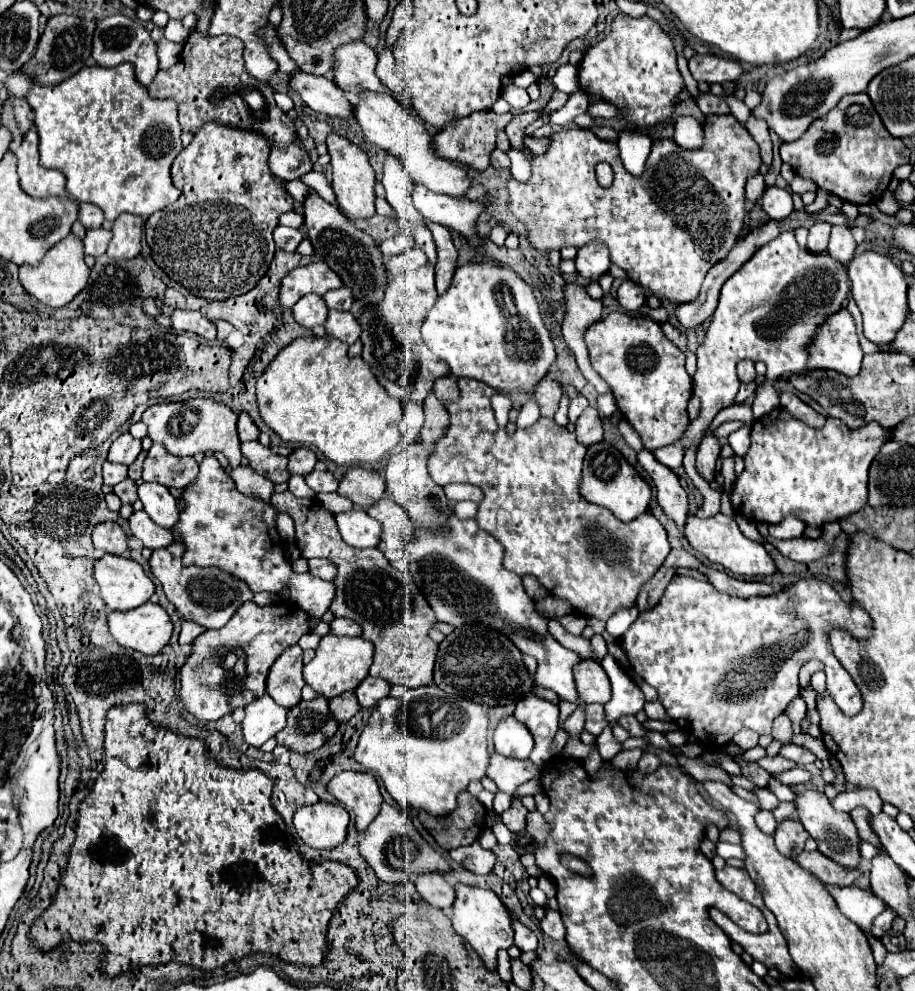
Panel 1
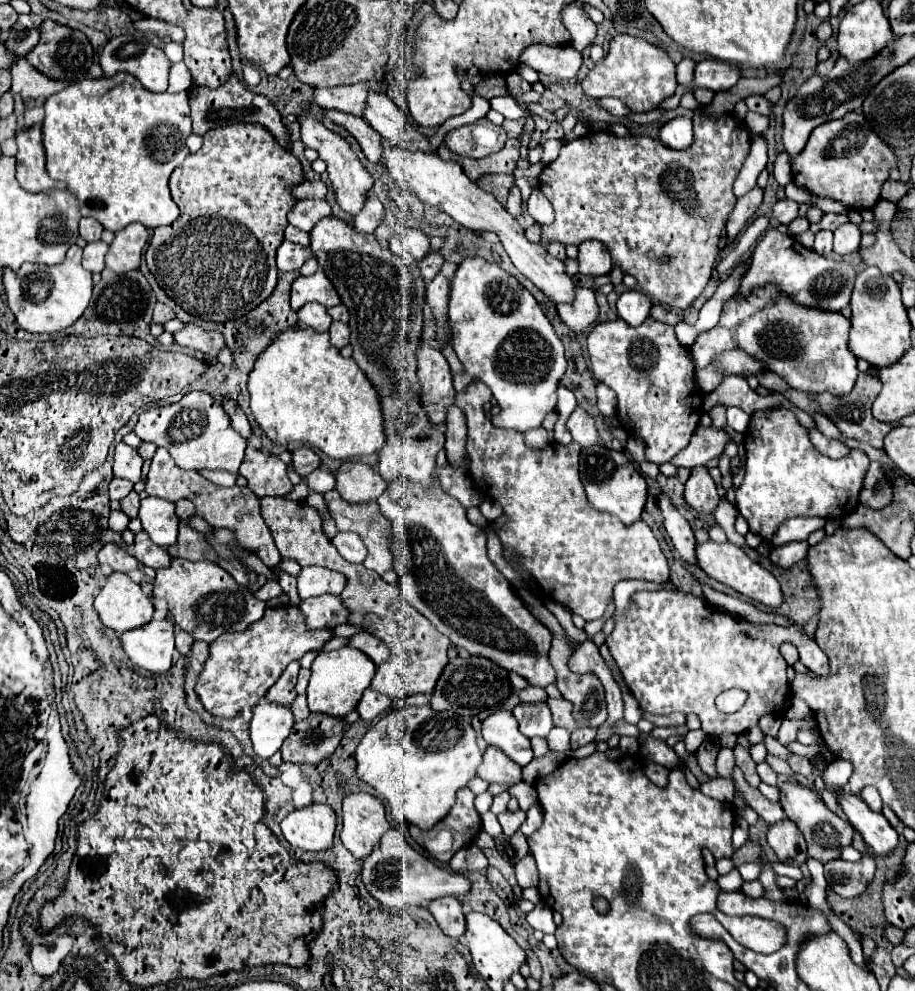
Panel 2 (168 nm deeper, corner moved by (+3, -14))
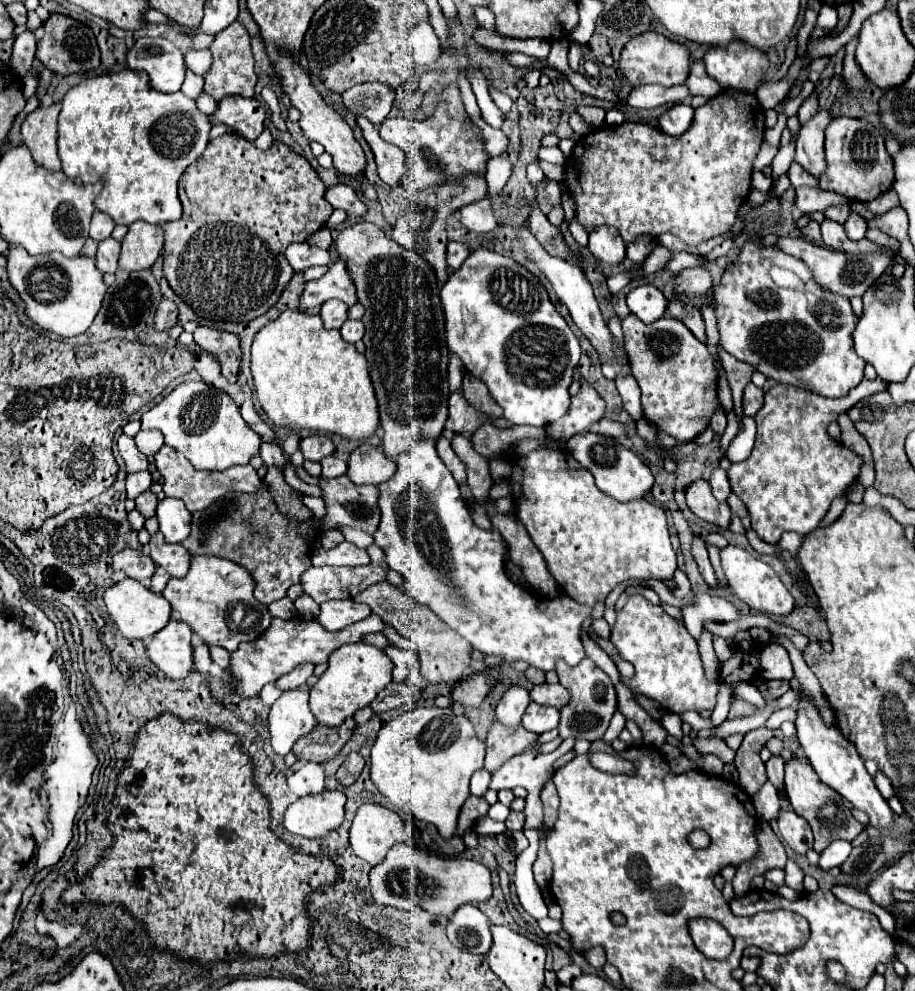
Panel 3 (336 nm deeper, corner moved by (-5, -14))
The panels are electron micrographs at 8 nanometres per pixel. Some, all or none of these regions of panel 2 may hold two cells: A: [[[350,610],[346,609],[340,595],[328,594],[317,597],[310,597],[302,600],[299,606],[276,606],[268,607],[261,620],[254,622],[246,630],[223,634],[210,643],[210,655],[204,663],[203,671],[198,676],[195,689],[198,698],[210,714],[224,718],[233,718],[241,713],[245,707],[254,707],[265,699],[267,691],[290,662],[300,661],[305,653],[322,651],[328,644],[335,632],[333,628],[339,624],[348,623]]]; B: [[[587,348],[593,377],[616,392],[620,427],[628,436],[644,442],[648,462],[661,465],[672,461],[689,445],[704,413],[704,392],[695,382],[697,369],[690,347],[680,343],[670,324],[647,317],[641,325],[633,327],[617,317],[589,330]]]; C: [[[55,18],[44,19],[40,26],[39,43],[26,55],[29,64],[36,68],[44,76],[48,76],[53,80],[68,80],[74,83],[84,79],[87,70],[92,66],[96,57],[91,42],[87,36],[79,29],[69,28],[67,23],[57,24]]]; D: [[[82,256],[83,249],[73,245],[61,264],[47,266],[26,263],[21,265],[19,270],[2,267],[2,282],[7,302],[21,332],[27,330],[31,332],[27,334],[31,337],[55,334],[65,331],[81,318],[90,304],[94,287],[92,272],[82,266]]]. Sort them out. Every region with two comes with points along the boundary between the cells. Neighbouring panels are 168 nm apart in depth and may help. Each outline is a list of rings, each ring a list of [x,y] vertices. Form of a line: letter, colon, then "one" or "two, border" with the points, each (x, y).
A: two, border (298, 607), (305, 618), (305, 624), (310, 628), (330, 627), (332, 629)
B: one
C: one
D: one

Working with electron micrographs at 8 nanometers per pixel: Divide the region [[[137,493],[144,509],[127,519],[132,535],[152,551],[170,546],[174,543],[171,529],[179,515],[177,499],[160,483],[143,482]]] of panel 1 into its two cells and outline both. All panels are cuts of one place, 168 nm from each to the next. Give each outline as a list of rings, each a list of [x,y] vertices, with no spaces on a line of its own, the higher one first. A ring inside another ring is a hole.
[[[143,482],[137,486],[140,501],[144,504],[144,511],[158,526],[172,529],[177,523],[179,511],[176,498],[168,488],[160,483]]]
[[[144,509],[139,510],[139,512],[133,512],[127,520],[128,524],[130,524],[132,535],[141,540],[145,548],[150,548],[153,551],[174,543],[171,529],[163,528],[153,523],[153,520]]]

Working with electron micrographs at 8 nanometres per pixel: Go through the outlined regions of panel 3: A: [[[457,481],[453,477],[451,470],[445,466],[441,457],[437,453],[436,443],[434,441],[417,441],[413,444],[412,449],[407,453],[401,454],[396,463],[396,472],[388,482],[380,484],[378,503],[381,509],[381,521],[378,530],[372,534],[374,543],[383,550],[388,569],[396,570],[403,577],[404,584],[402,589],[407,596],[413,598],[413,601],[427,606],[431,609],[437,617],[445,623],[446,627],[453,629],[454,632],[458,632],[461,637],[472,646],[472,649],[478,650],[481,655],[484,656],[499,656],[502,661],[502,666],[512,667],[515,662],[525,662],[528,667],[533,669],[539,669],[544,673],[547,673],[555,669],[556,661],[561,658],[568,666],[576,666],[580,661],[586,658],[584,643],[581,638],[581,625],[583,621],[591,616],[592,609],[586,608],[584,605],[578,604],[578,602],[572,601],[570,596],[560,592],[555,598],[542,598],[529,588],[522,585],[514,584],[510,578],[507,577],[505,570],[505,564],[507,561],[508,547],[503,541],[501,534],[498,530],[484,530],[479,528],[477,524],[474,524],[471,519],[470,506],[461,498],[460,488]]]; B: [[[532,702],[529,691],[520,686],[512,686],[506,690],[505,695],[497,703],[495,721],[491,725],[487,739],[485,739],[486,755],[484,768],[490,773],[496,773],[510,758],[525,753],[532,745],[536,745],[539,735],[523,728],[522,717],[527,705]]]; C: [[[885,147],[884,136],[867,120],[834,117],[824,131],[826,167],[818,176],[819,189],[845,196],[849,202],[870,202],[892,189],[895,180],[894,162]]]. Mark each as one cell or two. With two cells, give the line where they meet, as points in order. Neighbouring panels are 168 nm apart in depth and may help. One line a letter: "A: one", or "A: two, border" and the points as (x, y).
A: one
B: two, border (495, 721), (499, 721), (508, 728), (515, 728), (520, 725)
C: one

